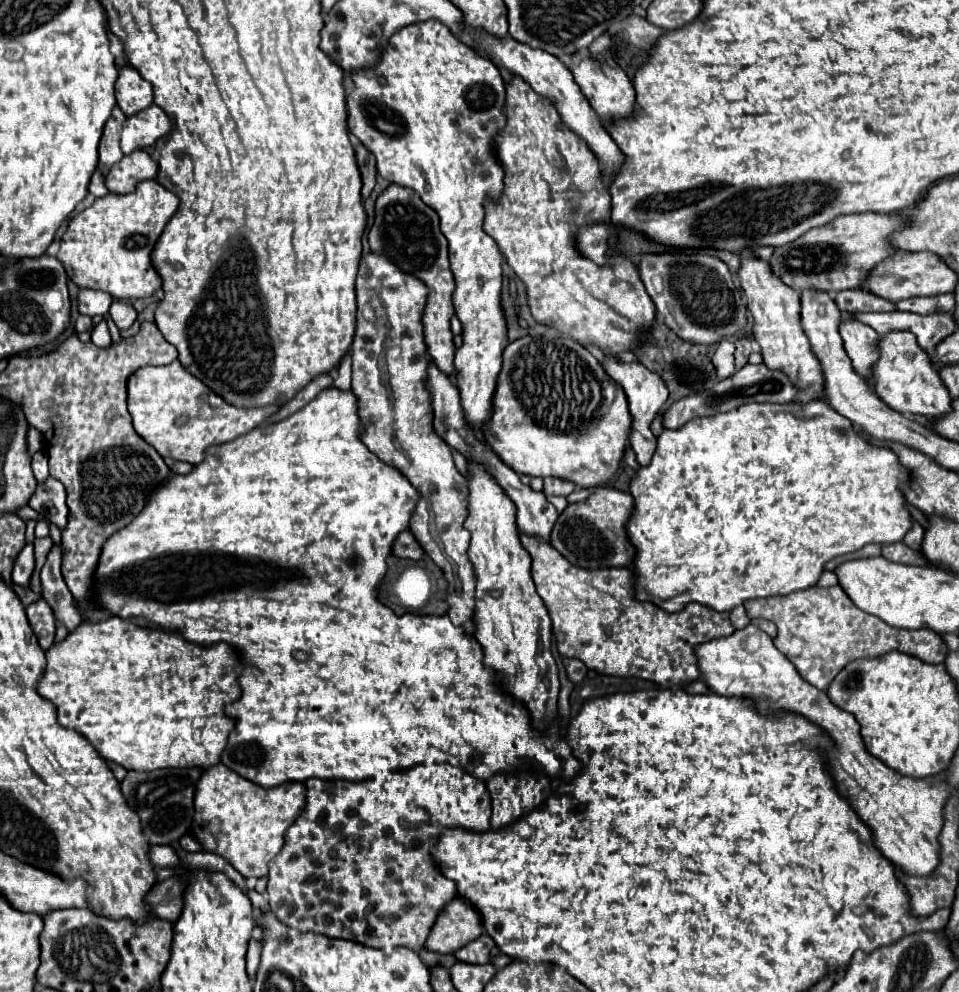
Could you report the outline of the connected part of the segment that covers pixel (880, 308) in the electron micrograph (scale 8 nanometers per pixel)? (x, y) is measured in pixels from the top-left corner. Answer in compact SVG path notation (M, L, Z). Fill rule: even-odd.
M861 288L839 292L835 298L835 304L839 306L841 312L893 312L897 310L893 302L873 296L871 292L863 292Z

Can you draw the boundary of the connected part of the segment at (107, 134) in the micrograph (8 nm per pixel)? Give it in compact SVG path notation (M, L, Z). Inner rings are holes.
M115 106L111 112L111 118L105 124L103 138L99 142L99 170L103 174L107 174L109 168L123 158L123 152L119 148L119 134L121 134L125 118L127 116L121 112L121 108Z

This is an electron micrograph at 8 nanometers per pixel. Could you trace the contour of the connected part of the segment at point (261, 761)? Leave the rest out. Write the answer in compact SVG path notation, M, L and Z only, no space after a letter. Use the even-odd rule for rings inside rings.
M335 386L319 392L305 408L297 410L293 416L277 422L277 424L267 424L267 426L259 426L259 428L253 428L251 432L231 440L231 442L225 442L225 444L219 444L219 446L213 446L213 448L207 448L207 454L205 454L205 460L197 466L193 466L193 470L185 476L171 476L151 498L149 502L145 504L145 508L139 512L139 516L135 516L135 520L131 524L127 524L125 528L121 528L119 532L115 532L113 536L109 536L109 540L105 540L105 544L101 546L101 554L99 554L99 564L95 568L95 576L93 576L93 604L111 612L113 616L119 616L123 620L133 620L135 624L141 624L141 626L149 626L149 628L167 628L167 630L177 630L179 634L183 634L183 638L187 642L193 642L193 644L201 644L201 646L211 646L211 644L217 644L217 642L227 642L231 644L241 658L241 664L243 664L243 670L239 674L239 686L241 686L241 698L239 701L226 706L225 714L229 718L235 720L235 732L229 734L229 740L227 740L227 748L223 750L221 754L221 764L225 764L227 768L231 768L233 772L237 772L239 776L251 780L253 784L259 784L261 788L273 788L273 786L279 786L279 784L285 784L285 782L305 782L307 778L323 778L323 780L329 780L329 778L339 778L339 780L367 780L367 778L373 778L381 772L393 772L393 770L403 770L403 768L411 768L415 764L459 764L461 768L467 768L467 772L479 776L481 780L487 780L491 778L495 772L511 772L515 770L517 766L519 768L525 768L527 764L531 764L533 768L543 768L543 772L547 772L549 776L557 776L561 766L563 766L563 780L571 780L577 772L579 772L579 762L575 762L575 756L569 748L569 744L565 742L565 738L559 734L559 726L557 722L551 726L551 732L547 732L547 736L539 736L539 732L531 732L531 726L527 724L527 714L525 714L525 708L523 704L515 704L511 702L511 696L503 696L503 688L499 688L495 684L495 676L491 676L491 672L483 666L483 650L481 646L477 644L475 638L469 638L459 632L459 628L455 628L451 624L451 620L447 620L447 616L417 616L417 614L403 614L403 616L397 616L393 610L389 610L387 606L383 606L379 600L377 600L377 584L381 582L381 578L385 576L387 572L387 556L391 556L391 540L395 540L395 536L403 530L407 530L407 524L409 524L409 518L411 518L411 512L415 508L419 500L419 492L407 482L407 478L391 468L389 464L383 464L377 460L377 456L373 452L369 452L365 448L365 444L359 440L359 418L357 418L357 400L355 400L355 394L353 392L343 392L343 390L337 390Z

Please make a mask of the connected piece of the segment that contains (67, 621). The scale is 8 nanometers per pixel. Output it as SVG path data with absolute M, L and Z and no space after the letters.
M53 544L47 556L47 562L41 570L41 586L43 586L43 598L53 606L57 620L65 624L67 630L77 628L83 618L61 576L61 544Z

